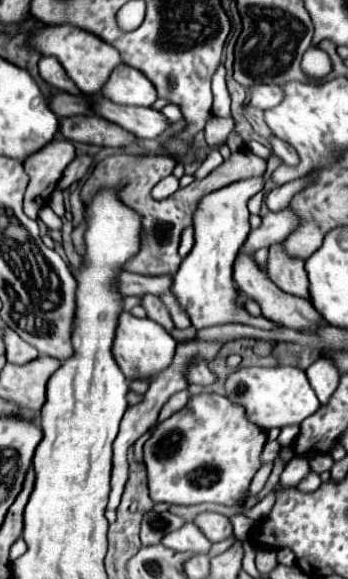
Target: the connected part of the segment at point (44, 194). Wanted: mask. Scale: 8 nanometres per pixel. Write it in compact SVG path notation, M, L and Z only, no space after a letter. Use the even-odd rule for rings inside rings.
M52 140L48 146L44 146L44 150L38 150L24 162L24 170L30 176L24 200L24 212L28 218L38 218L38 210L48 204L52 190L74 156L76 152L70 140Z

